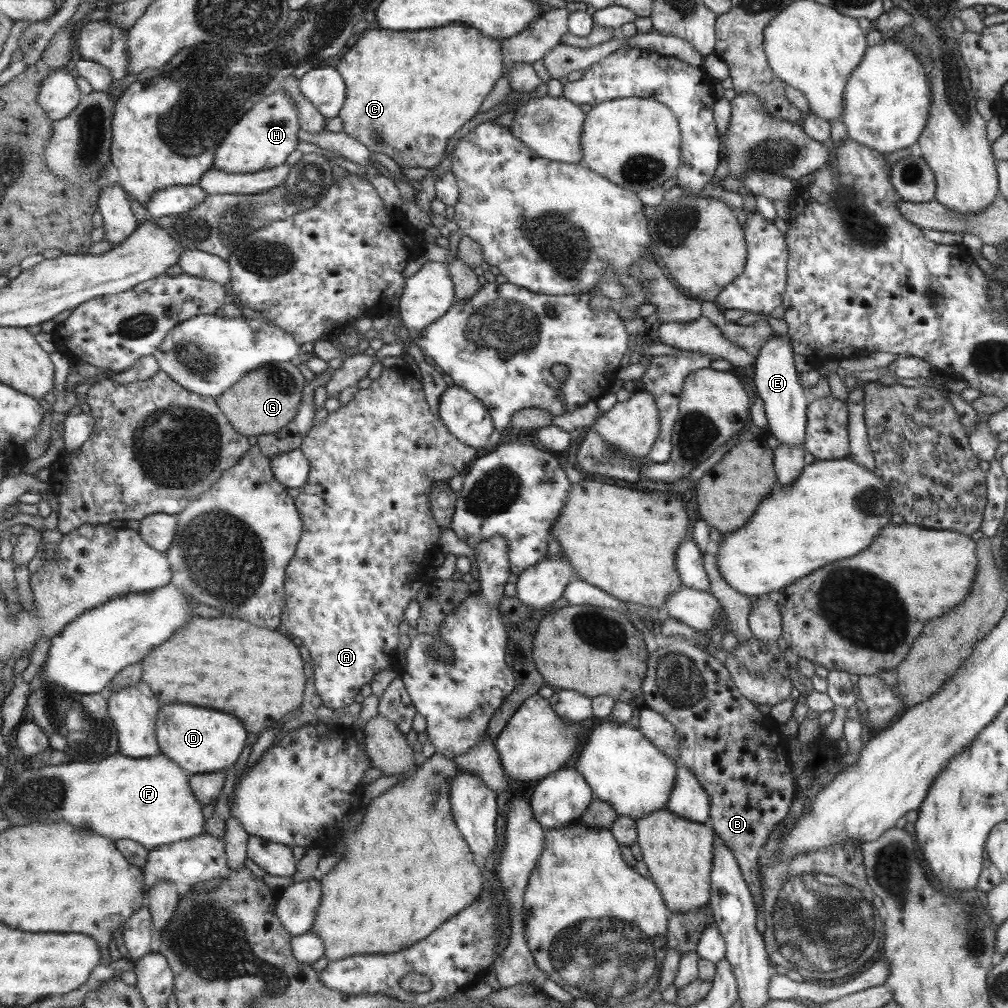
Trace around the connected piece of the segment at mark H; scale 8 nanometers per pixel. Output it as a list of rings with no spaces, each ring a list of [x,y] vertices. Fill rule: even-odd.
[[[283,88],[252,108],[228,134],[214,160],[214,167],[221,171],[245,174],[256,173],[285,164],[289,154],[299,144],[300,115],[292,96]]]

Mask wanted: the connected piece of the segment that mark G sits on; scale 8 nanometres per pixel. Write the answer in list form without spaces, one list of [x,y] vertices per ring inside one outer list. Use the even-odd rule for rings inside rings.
[[[279,362],[249,372],[249,376],[237,382],[225,396],[218,396],[216,401],[229,416],[233,428],[245,432],[245,436],[275,435],[296,420],[304,392],[305,376],[301,370],[291,362]]]

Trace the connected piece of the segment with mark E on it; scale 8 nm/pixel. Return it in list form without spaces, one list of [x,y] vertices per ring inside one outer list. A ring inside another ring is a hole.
[[[771,335],[755,357],[753,386],[763,401],[768,433],[781,445],[801,445],[804,442],[807,400],[793,365],[793,352],[787,336]]]

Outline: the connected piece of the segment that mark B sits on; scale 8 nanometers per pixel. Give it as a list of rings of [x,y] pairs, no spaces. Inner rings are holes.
[[[683,638],[650,653],[643,695],[643,706],[660,713],[676,729],[680,740],[677,763],[694,773],[708,793],[708,824],[732,850],[759,916],[759,855],[773,828],[791,810],[796,792],[795,777],[787,766],[786,742],[779,736],[767,736],[769,720],[736,688],[722,657],[712,656]]]

